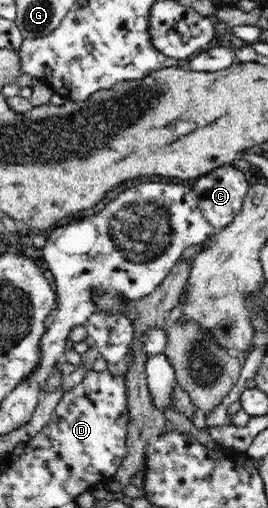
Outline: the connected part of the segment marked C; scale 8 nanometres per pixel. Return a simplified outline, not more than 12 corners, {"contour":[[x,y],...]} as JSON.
{"contour":[[225,165],[194,179],[203,217],[221,230],[250,175]]}

